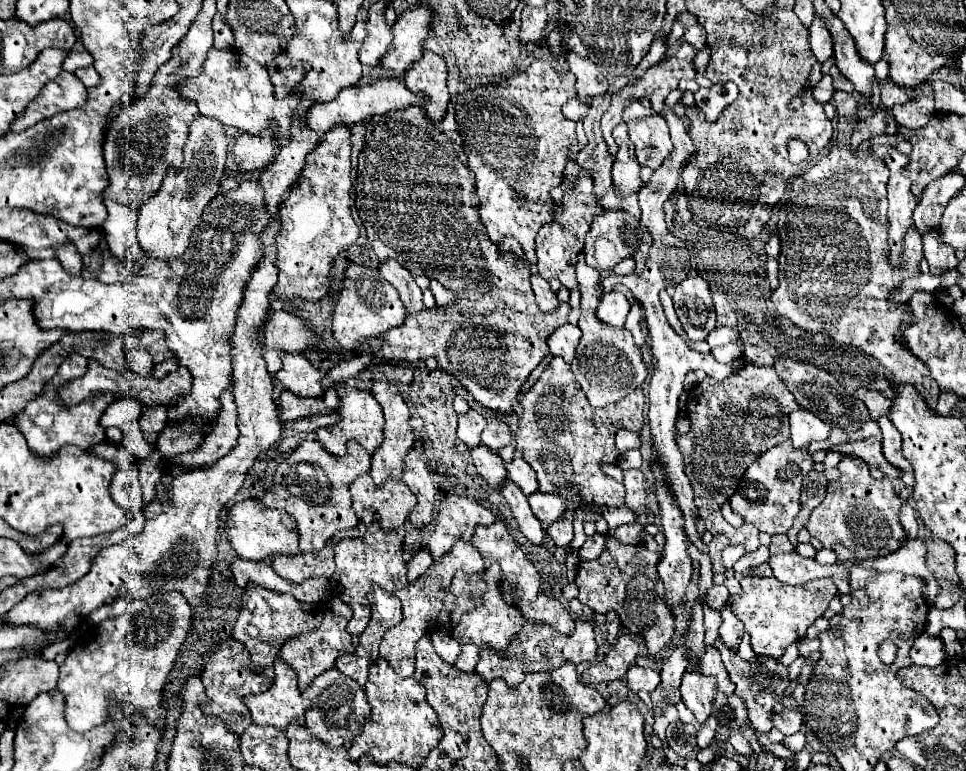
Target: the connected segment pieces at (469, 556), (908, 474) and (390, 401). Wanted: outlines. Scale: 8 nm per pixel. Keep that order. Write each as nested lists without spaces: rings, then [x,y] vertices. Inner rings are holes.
[[[460,541],[454,543],[452,551],[444,557],[442,563],[432,565],[418,581],[410,583],[408,587],[396,591],[394,595],[402,601],[402,611],[404,611],[404,619],[398,627],[392,627],[390,631],[386,631],[386,635],[382,637],[382,647],[380,647],[380,657],[388,661],[388,665],[402,677],[410,677],[412,675],[412,667],[414,667],[414,645],[420,637],[428,635],[428,631],[434,629],[434,623],[438,623],[438,613],[442,609],[442,599],[446,597],[448,589],[450,589],[450,581],[454,577],[454,573],[460,567],[484,567],[482,557],[478,555],[478,549],[474,545],[470,545],[468,541]]]
[[[882,417],[878,421],[878,425],[882,429],[882,453],[884,453],[884,457],[890,461],[890,465],[894,465],[896,469],[902,471],[902,481],[906,485],[914,485],[912,467],[902,455],[902,437],[898,435],[898,429],[892,425],[892,421],[888,417]]]
[[[376,381],[372,385],[372,395],[376,397],[376,401],[382,405],[382,411],[384,411],[384,417],[386,417],[386,425],[384,425],[384,441],[382,445],[378,447],[376,455],[372,457],[372,469],[370,469],[370,475],[374,479],[376,485],[382,485],[384,481],[388,479],[402,479],[402,471],[404,471],[404,457],[408,455],[408,451],[412,449],[414,445],[414,433],[408,425],[408,419],[410,419],[410,409],[408,405],[404,403],[400,391],[396,385],[392,383],[382,383],[382,381]]]

